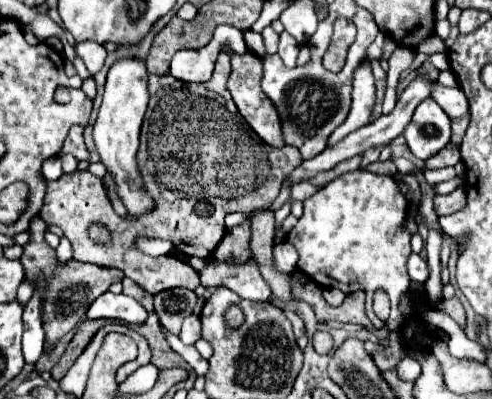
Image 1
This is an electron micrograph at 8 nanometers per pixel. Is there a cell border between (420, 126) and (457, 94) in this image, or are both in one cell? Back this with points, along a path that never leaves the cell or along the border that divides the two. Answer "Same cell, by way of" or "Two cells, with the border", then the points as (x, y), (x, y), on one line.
Two cells, with the border (432, 98), (440, 105), (440, 108), (443, 109), (443, 111), (450, 117), (451, 120)

